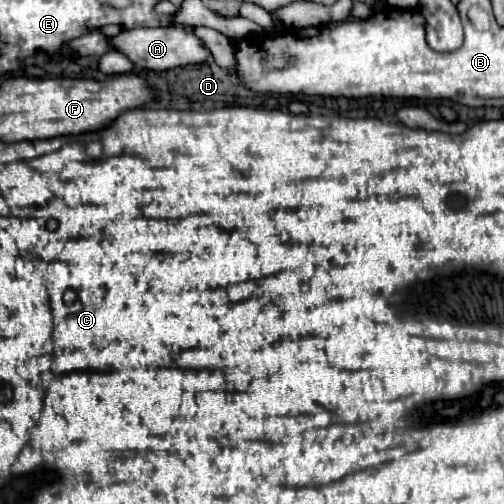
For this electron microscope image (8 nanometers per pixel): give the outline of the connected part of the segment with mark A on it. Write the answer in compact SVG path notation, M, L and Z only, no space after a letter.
M159 26L159 28L135 28L135 30L121 30L117 36L107 38L111 50L125 54L137 68L145 70L169 70L183 64L199 64L207 58L207 50L203 42L193 34L185 32L179 26Z

